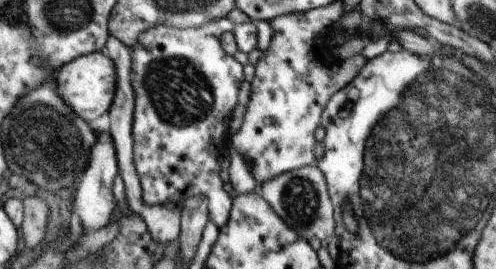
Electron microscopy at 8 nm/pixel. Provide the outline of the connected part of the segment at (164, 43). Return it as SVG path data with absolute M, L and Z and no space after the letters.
M228 18L219 20L210 20L207 24L199 28L186 28L178 29L164 24L157 25L150 28L148 31L142 32L138 36L137 43L130 48L131 51L131 84L135 93L135 110L133 113L132 135L133 135L133 162L135 170L137 171L137 178L139 179L142 193L143 202L147 206L157 205L176 205L182 207L185 201L192 196L202 195L209 199L210 213L209 217L218 227L228 221L231 205L233 199L230 198L228 190L224 188L227 185L225 173L220 169L218 158L229 149L228 143L230 141L229 123L231 120L232 110L238 101L238 91L240 91L240 84L244 81L243 66L233 56L228 55L223 51L220 41L220 36L224 32L232 32L235 28L234 22Z

